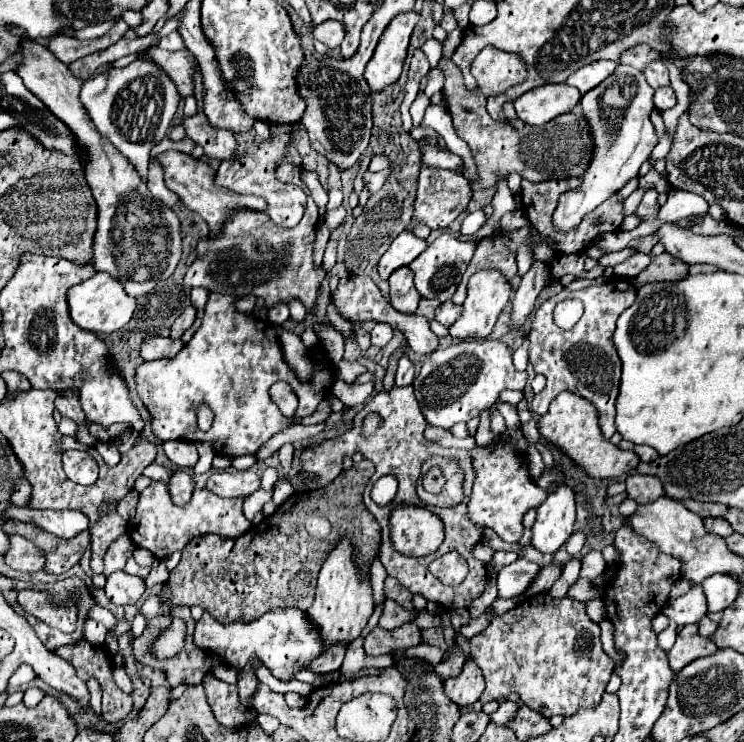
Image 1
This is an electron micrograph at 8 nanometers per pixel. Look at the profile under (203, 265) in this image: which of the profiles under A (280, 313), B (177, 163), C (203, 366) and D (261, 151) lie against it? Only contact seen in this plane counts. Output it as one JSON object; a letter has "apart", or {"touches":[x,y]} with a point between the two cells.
{"A":{"touches":[276,303]},"B":{"touches":[232,214]},"C":{"touches":[224,293]},"D":{"touches":[291,226]}}

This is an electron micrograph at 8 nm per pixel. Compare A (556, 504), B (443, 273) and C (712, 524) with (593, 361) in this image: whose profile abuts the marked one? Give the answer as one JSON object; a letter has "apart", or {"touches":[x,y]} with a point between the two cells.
{"A":"apart","B":"apart","C":"apart"}

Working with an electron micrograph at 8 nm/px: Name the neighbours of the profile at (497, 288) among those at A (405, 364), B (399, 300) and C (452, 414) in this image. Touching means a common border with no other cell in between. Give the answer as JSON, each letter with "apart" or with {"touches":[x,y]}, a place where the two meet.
{"A":"apart","B":"apart","C":{"touches":[474,338]}}

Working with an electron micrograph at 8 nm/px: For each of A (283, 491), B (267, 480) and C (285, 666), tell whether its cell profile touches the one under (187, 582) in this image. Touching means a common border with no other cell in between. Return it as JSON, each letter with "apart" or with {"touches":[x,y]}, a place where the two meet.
{"A":{"touches":[286,499]},"B":"apart","C":{"touches":[254,619]}}

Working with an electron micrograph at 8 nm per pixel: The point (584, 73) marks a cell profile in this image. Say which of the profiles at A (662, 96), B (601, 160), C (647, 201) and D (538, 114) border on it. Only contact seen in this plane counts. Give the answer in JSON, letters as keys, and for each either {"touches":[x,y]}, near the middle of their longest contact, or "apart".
{"A":"apart","B":{"touches":[602,81]},"C":"apart","D":{"touches":[573,86]}}

